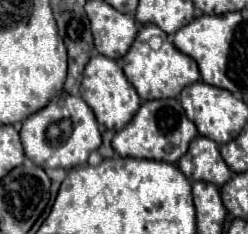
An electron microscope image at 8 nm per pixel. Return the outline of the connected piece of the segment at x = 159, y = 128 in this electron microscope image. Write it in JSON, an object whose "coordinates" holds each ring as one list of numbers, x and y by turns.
{"coordinates":[[175,98,167,100,149,100,137,110,133,120,115,134,111,140,113,150,119,156,133,156,133,158,151,158,175,164,189,148,189,142,197,136,197,128,185,116,183,106]]}

